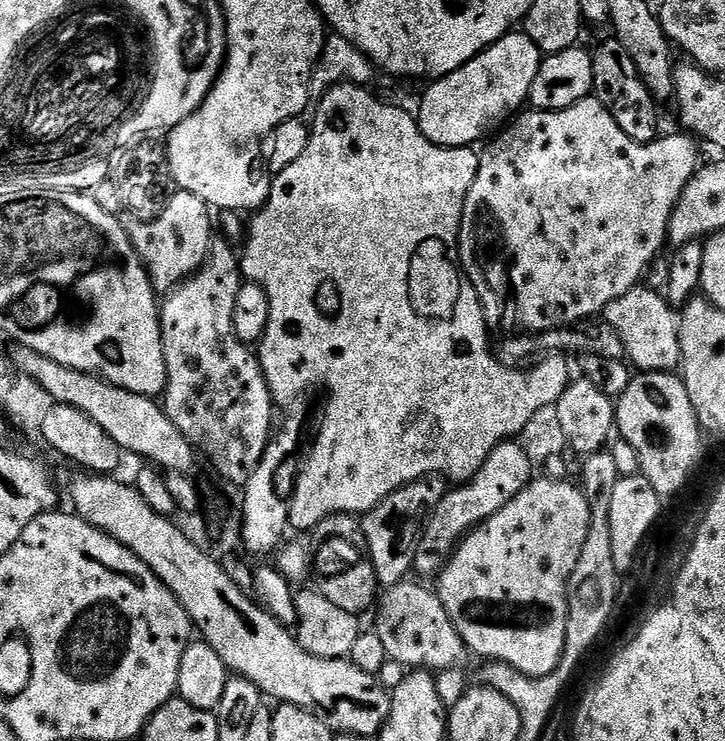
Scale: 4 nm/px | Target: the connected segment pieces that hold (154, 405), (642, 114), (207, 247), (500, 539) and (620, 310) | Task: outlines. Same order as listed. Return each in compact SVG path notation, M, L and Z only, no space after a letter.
M16 346L13 349L10 360L16 372L29 376L38 386L42 386L55 403L82 410L90 419L98 422L98 426L102 426L102 430L106 430L106 434L110 434L110 438L114 438L116 445L125 453L133 452L141 456L144 462L165 473L192 472L191 468L198 461L196 449L184 437L182 430L170 422L163 407L153 397L134 394L114 386L109 380L79 372L70 366L62 366L62 362L54 362L54 358L46 358L29 348Z
M608 38L605 44L600 44L592 52L592 69L594 70L594 82L592 91L594 99L602 102L606 110L610 110L610 118L618 122L622 134L639 144L649 144L657 139L656 132L656 108L657 101L652 99L650 90L642 82L634 62L630 62L630 54L622 50L622 46L615 38Z
M175 191L165 204L162 214L143 222L127 225L128 236L132 239L134 250L144 262L144 269L152 280L157 293L167 294L193 276L208 259L212 251L212 216L209 206L198 198L198 194Z
M536 478L531 484L527 484L509 504L502 506L494 518L487 520L485 524L480 524L468 533L460 541L460 547L453 552L448 559L448 564L438 577L438 595L441 598L442 606L446 608L446 613L450 616L451 622L458 630L467 651L482 656L485 661L500 661L508 663L517 668L522 674L531 677L548 676L559 666L563 656L564 643L566 642L566 622L568 614L568 579L574 573L574 568L578 563L578 558L582 552L582 546L586 543L587 532L592 524L591 506L583 491L574 483L568 484L564 480L554 480L551 478Z
M637 286L604 307L603 323L618 330L627 363L640 372L669 372L680 366L680 317L667 299L645 286Z

